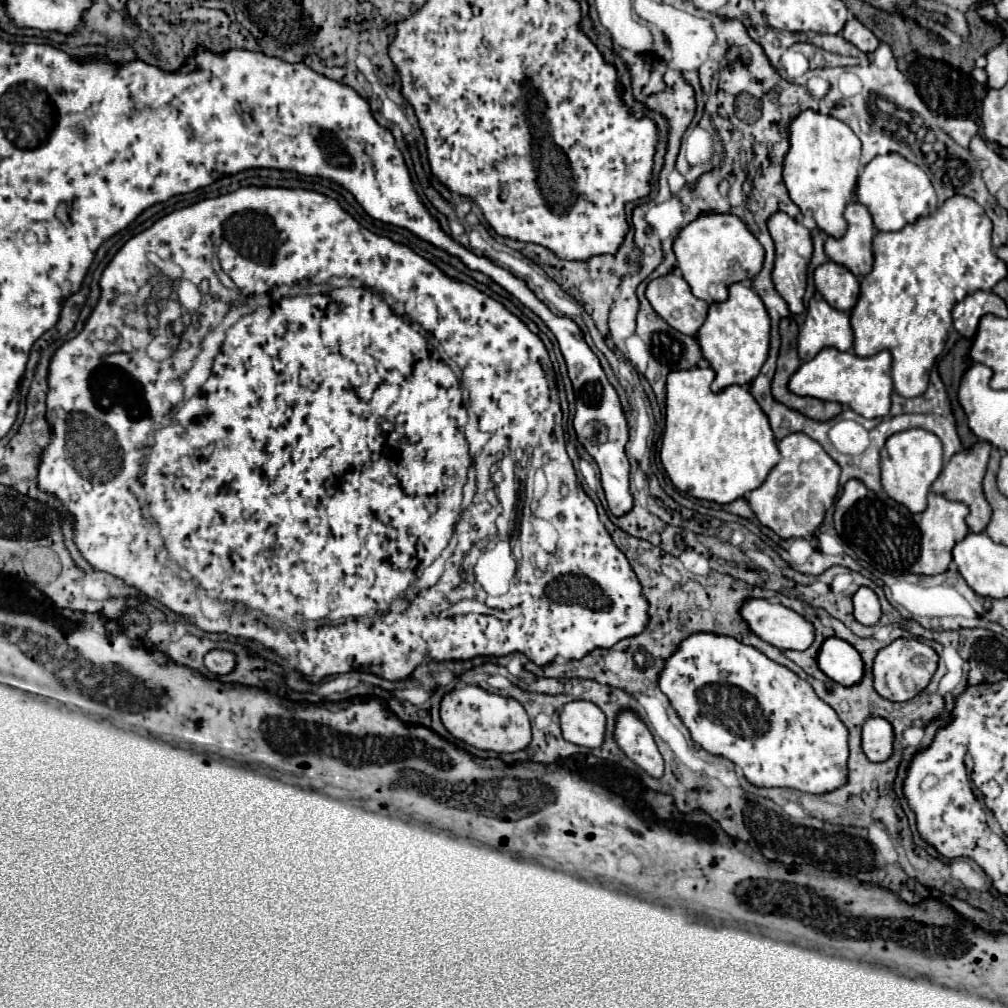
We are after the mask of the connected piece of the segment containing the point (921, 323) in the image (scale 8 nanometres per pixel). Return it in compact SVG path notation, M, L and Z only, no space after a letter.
M949 197L937 211L919 221L905 225L901 231L879 231L873 237L875 265L871 273L861 279L861 295L851 311L851 327L855 333L853 351L859 357L869 357L877 351L891 351L893 355L893 385L903 397L919 397L929 383L929 367L941 355L947 333L953 325L951 309L965 295L975 291L991 291L1007 275L1007 265L993 253L991 245L991 219L983 213L983 207L971 201L971 197Z

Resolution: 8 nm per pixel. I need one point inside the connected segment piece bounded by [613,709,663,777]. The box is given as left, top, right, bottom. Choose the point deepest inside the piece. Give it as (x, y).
(631, 734)

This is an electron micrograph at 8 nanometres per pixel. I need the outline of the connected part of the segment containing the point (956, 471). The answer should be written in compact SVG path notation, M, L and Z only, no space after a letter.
M977 441L971 449L963 449L959 453L955 453L951 457L951 461L943 467L941 475L931 485L933 493L943 495L951 501L961 501L971 509L971 513L967 515L967 525L973 533L981 533L991 519L991 507L989 507L989 503L983 495L983 489L981 489L983 475L985 475L985 469L987 469L987 461L989 461L989 453L991 453L991 443L989 441Z

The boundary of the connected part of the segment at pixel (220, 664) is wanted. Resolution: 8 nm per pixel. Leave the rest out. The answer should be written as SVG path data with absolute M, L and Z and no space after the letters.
M211 649L211 651L205 655L205 667L207 667L213 675L217 675L217 677L231 673L231 671L235 669L235 665L237 665L237 657L235 657L235 653L231 653L231 651Z

